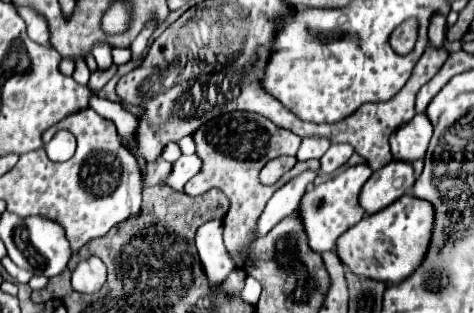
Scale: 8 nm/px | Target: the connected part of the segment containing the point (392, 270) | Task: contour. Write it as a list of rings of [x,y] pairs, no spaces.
[[[406,194],[384,210],[366,216],[352,230],[344,232],[336,242],[336,252],[354,274],[382,280],[386,284],[398,284],[408,278],[416,266],[420,266],[424,254],[428,254],[434,218],[436,214],[432,202]]]

